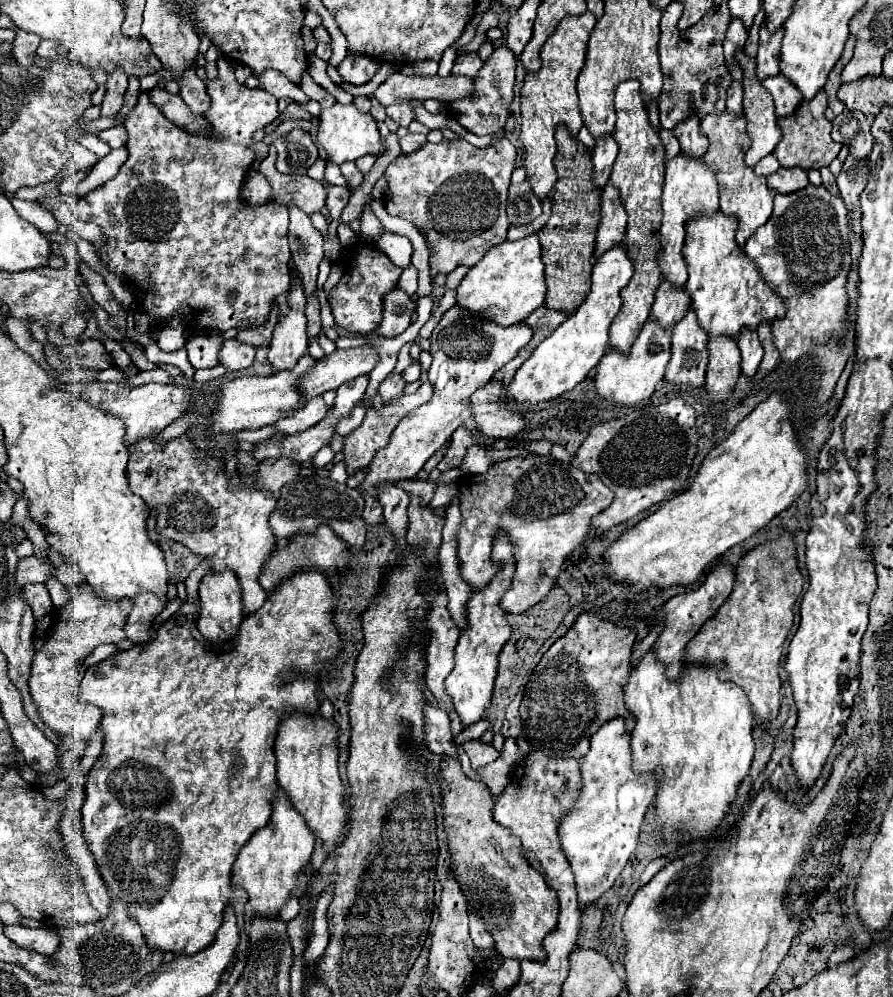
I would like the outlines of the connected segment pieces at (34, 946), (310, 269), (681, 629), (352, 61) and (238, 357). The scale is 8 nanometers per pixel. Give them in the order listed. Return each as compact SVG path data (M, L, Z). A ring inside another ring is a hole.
M5 926L5 932L19 946L31 948L31 950L47 954L47 956L53 956L55 950L59 948L59 936L51 928L31 930L31 928L23 928L23 926Z
M289 208L291 224L289 224L289 246L291 260L301 274L305 296L311 298L317 290L317 272L319 262L323 260L323 236L313 228L311 218L303 216L299 208Z
M723 560L723 564L719 564L713 572L707 574L707 578L703 580L703 584L697 590L685 592L685 594L677 594L671 600L665 602L663 606L663 616L665 616L665 624L661 634L657 636L653 650L659 662L665 664L665 674L669 680L677 680L681 674L681 664L683 664L683 650L687 646L687 642L701 630L701 626L711 620L715 616L715 612L719 610L719 606L729 598L729 594L733 592L735 586L735 574L729 566L729 562Z
M347 54L347 58L339 64L339 74L347 84L367 84L373 80L373 76L379 70L379 62L369 56L355 56Z
M227 340L219 352L219 364L225 366L227 372L239 372L253 364L255 346L239 344L237 340Z

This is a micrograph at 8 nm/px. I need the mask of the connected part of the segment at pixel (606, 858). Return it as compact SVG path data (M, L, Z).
M611 720L603 724L591 736L591 750L581 764L579 798L557 828L561 850L573 868L579 904L593 904L615 884L637 848L639 830L655 792L655 776L635 776L631 772L631 746L625 722Z

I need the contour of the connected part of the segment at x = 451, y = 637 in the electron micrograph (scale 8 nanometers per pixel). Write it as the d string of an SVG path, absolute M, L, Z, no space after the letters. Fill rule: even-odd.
M441 592L429 604L427 612L427 630L429 630L429 644L427 644L427 670L425 670L425 684L437 696L439 706L443 710L451 710L451 698L445 694L445 678L453 670L453 650L459 640L459 630L455 628L451 614L447 610L447 594Z

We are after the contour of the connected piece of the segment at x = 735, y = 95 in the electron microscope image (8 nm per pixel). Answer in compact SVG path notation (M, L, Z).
M731 82L729 90L727 90L727 100L725 100L725 110L731 116L741 116L743 114L743 86L739 82Z

